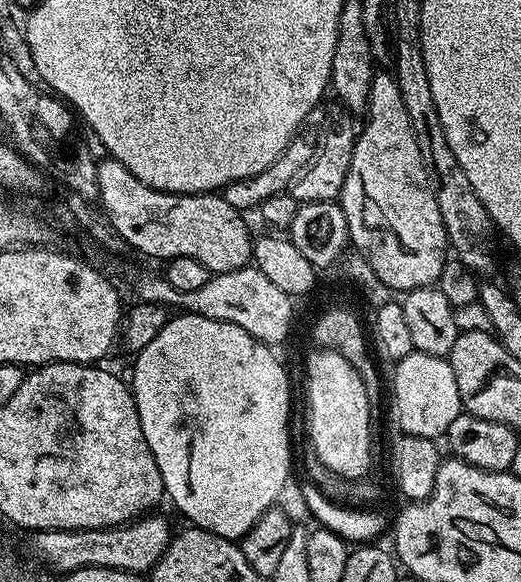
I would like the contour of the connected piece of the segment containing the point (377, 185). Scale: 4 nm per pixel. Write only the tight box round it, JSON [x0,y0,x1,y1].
[340,72,448,291]

